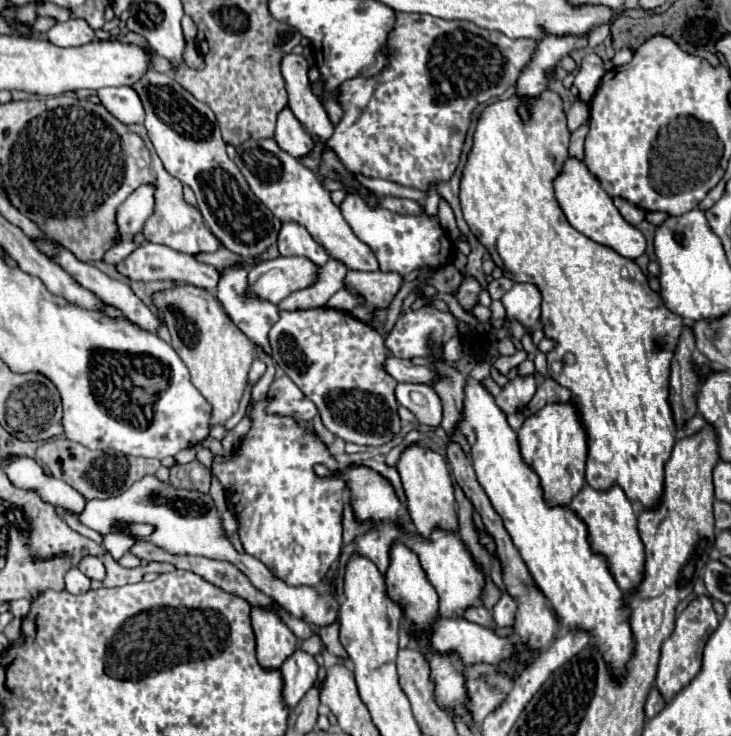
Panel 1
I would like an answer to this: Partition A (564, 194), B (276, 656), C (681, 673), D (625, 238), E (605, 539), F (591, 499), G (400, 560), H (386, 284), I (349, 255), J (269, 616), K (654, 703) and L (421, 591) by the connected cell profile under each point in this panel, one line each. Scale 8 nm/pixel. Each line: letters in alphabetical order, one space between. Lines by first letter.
A D
B J
C
E F
G L
H
I
K

